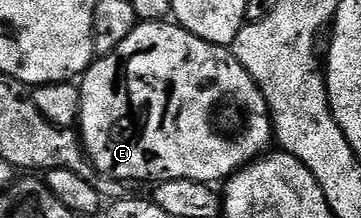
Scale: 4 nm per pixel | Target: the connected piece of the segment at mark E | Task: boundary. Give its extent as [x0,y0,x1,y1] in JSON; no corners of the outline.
[77,22,273,185]

